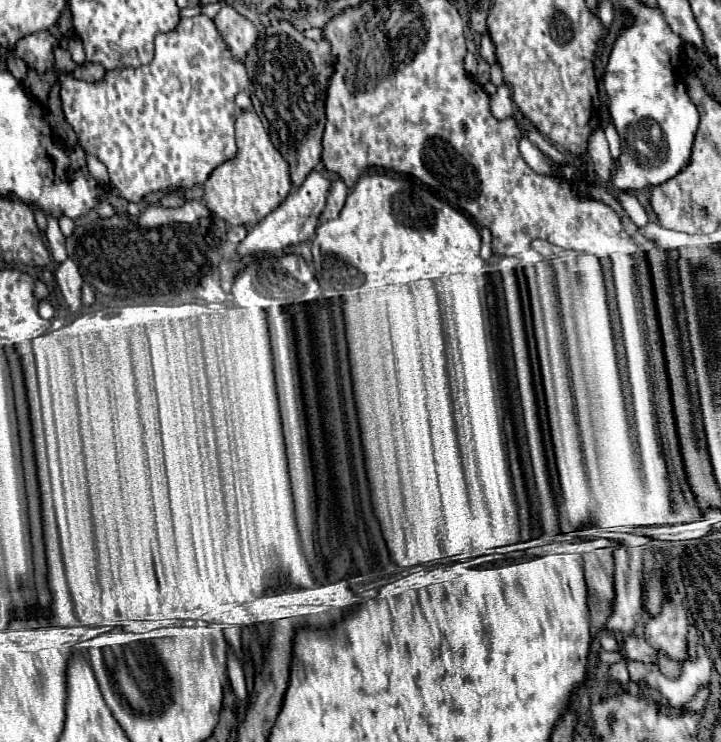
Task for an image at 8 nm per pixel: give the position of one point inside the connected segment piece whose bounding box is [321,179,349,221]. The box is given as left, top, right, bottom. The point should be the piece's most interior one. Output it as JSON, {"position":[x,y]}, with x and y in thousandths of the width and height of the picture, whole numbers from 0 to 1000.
{"position":[469,260]}

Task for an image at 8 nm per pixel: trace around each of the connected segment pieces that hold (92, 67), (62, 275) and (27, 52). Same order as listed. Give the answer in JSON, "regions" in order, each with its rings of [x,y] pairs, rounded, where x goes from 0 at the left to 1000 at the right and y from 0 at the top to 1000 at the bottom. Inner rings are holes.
{"regions":[[[[118,85],[118,90],[112,90],[115,96],[114,106],[118,109],[139,109],[146,101],[146,93],[135,85]]],[[[93,349],[82,357],[79,368],[76,368],[79,384],[90,400],[90,408],[98,419],[98,425],[107,425],[112,416],[112,384],[115,384],[115,373],[107,365],[107,357],[101,354],[101,349]]],[[[65,42],[37,47],[24,58],[24,77],[29,77],[40,90],[51,96],[65,96],[74,88],[74,50]]]]}

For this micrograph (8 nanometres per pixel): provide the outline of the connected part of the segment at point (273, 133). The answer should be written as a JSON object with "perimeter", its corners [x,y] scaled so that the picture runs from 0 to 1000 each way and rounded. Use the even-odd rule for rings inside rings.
{"perimeter":[[[381,28],[370,39],[362,36],[362,47],[351,69],[340,80],[340,90],[345,98],[345,128],[351,136],[351,144],[370,174],[379,195],[393,206],[393,212],[401,217],[404,244],[406,249],[417,249],[423,239],[445,220],[445,187],[451,174],[451,128],[456,117],[456,106],[465,96],[465,74],[459,69],[456,55],[434,55],[420,50],[415,42],[404,36],[398,28]]]}

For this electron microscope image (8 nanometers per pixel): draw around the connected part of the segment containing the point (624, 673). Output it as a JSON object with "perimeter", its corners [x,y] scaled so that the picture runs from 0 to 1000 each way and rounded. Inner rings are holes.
{"perimeter":[[[867,891],[850,894],[850,896],[845,899],[845,910],[847,910],[847,915],[859,918],[861,923],[870,923],[870,920],[872,920],[872,904],[870,904],[870,894],[867,894]]]}

